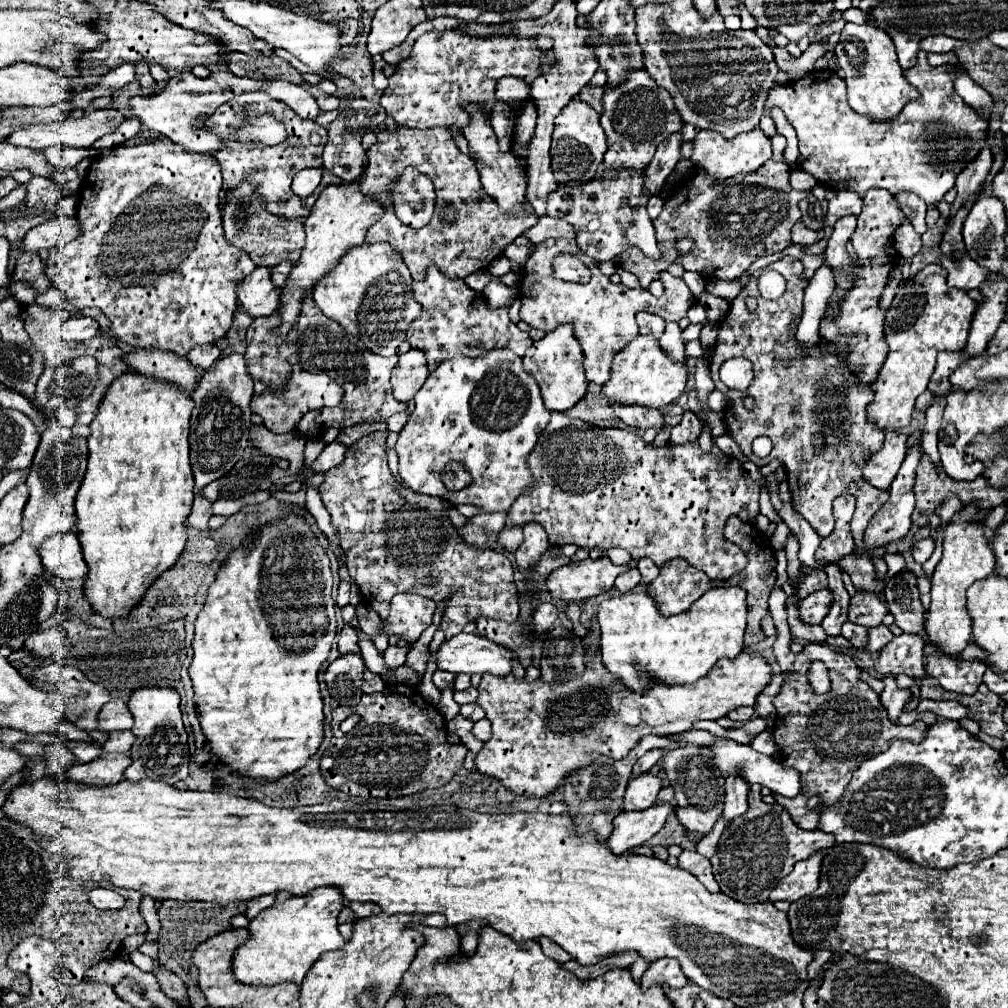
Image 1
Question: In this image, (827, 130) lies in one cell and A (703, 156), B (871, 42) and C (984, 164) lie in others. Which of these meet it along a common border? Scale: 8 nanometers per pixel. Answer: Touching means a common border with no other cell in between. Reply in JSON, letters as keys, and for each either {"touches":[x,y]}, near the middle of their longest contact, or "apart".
{"A":{"touches":[764,133]},"B":{"touches":[881,119]},"C":{"touches":[966,166]}}

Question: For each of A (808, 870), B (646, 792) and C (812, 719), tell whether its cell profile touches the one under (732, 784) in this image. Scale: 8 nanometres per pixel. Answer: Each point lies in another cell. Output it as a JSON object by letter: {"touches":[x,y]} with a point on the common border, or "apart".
{"A":"apart","B":"apart","C":"apart"}

